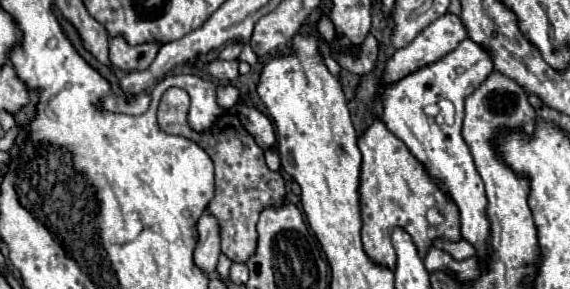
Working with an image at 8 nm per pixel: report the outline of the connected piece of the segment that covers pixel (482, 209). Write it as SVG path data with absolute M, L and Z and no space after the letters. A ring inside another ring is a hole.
M464 39L454 51L446 57L438 59L432 65L426 65L408 77L400 79L394 85L388 85L382 93L382 119L386 127L408 145L412 155L426 167L430 179L442 189L442 193L456 203L460 211L462 237L472 243L480 261L490 259L490 221L486 217L486 191L482 185L482 177L478 177L478 169L474 167L474 159L470 157L470 149L462 139L462 119L464 119L464 103L482 81L494 71L492 57L474 41ZM440 99L448 99L454 105L454 123L452 125L436 125L428 119L422 109Z

